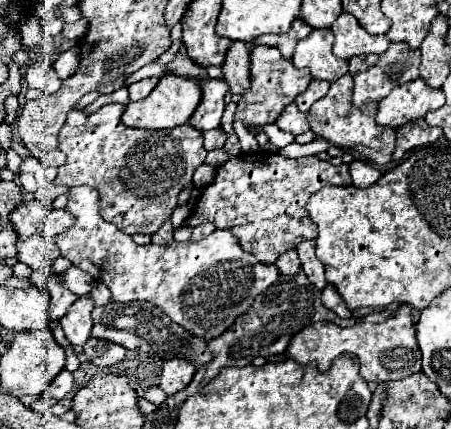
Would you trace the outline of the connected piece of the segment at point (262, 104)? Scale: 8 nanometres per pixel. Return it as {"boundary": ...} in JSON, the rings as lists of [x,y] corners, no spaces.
{"boundary":[[[254,47],[250,53],[252,61],[252,87],[246,95],[242,95],[238,109],[236,109],[236,121],[242,121],[246,127],[262,127],[266,123],[274,123],[282,109],[296,99],[312,81],[312,75],[308,69],[294,67],[292,61],[284,59],[278,49],[274,47]]]}

